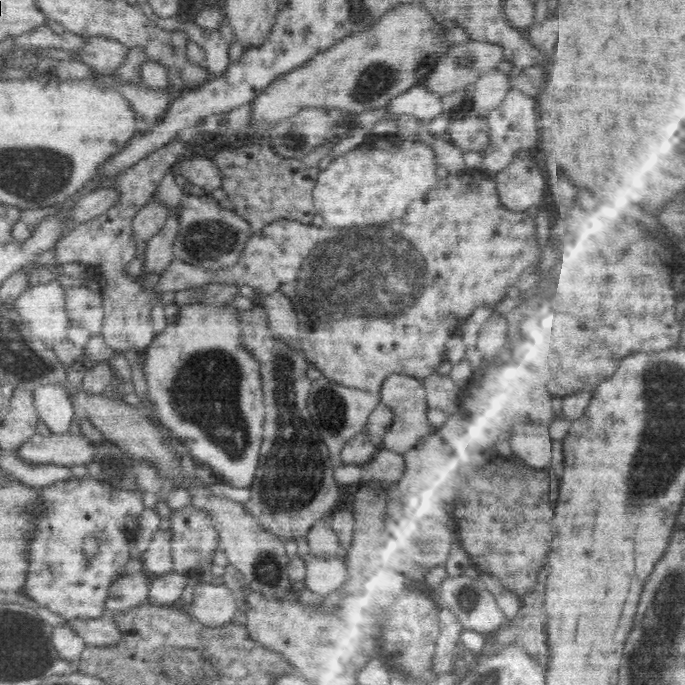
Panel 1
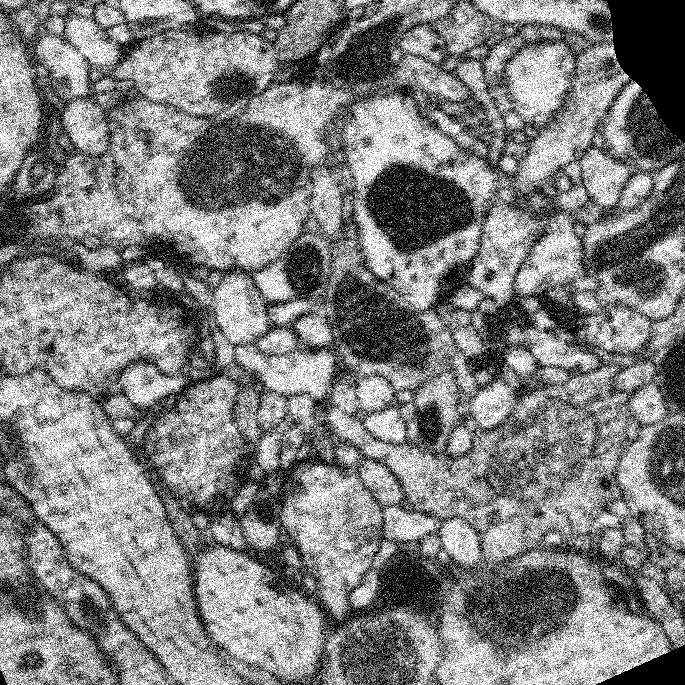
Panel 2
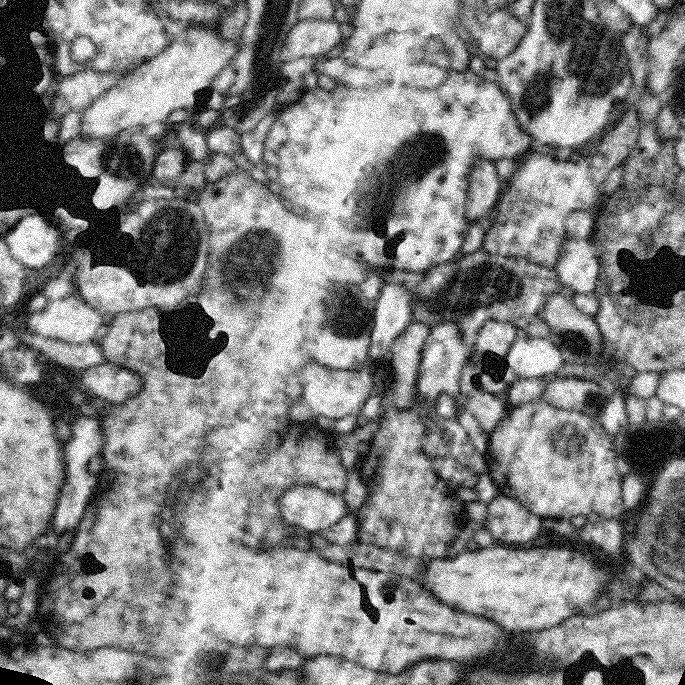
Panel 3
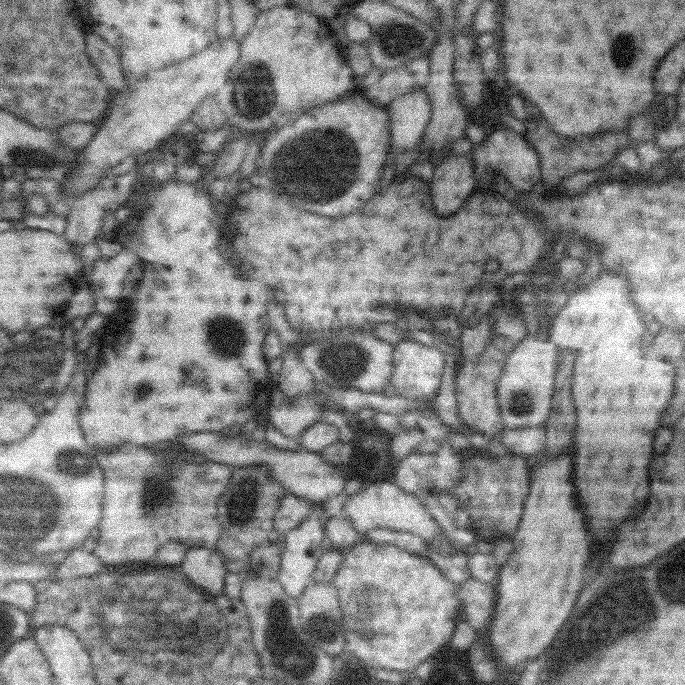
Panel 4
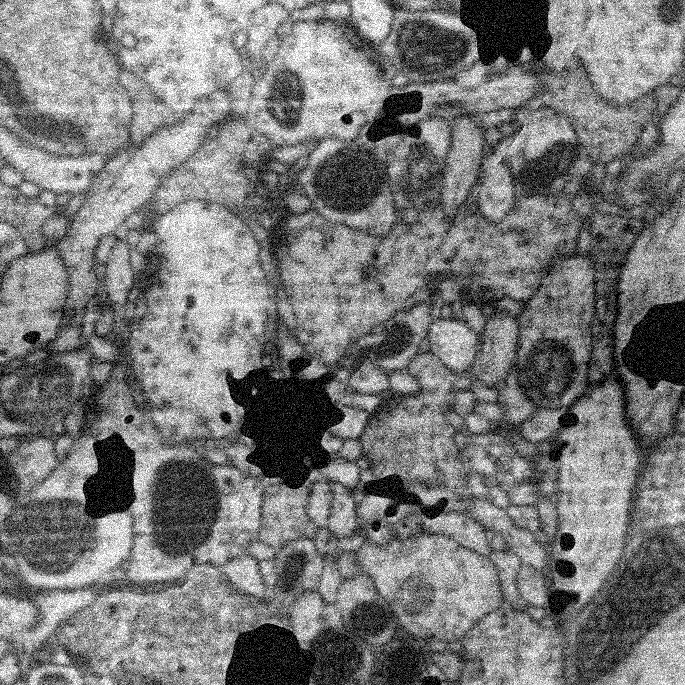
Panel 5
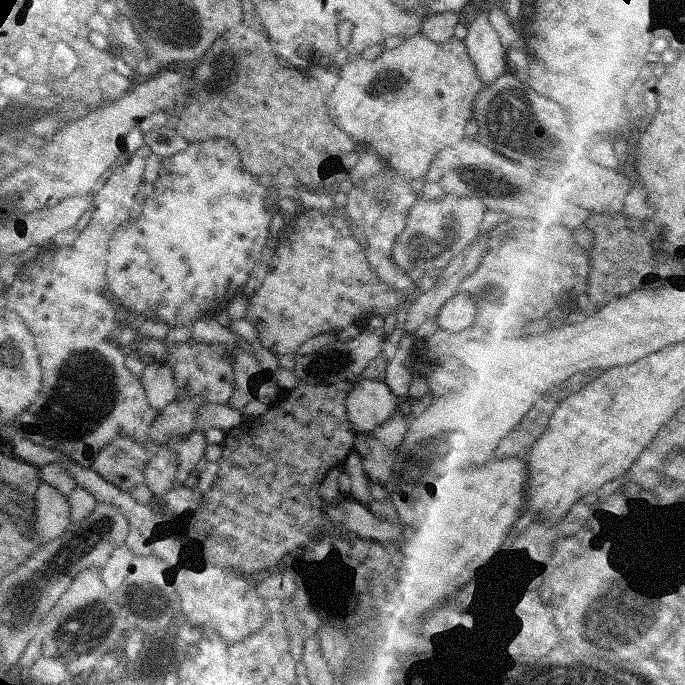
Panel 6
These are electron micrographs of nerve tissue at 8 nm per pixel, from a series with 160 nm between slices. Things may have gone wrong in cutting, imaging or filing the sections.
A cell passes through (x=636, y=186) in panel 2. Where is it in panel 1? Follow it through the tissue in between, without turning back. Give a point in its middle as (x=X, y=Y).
(x=35, y=476)

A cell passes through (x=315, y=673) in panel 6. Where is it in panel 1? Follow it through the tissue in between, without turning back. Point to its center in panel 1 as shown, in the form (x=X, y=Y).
(x=476, y=608)

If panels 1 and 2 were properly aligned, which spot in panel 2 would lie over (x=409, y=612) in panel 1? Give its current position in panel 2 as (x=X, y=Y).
(x=325, y=496)

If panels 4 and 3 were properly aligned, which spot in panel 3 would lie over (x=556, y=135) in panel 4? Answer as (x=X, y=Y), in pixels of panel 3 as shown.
(x=56, y=462)

